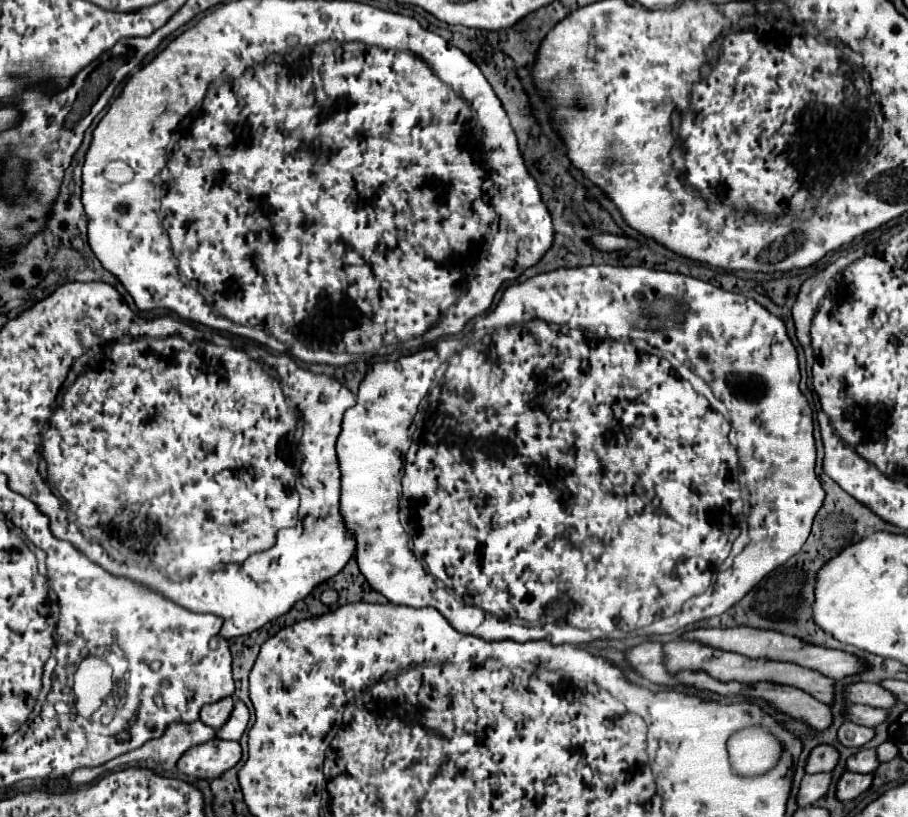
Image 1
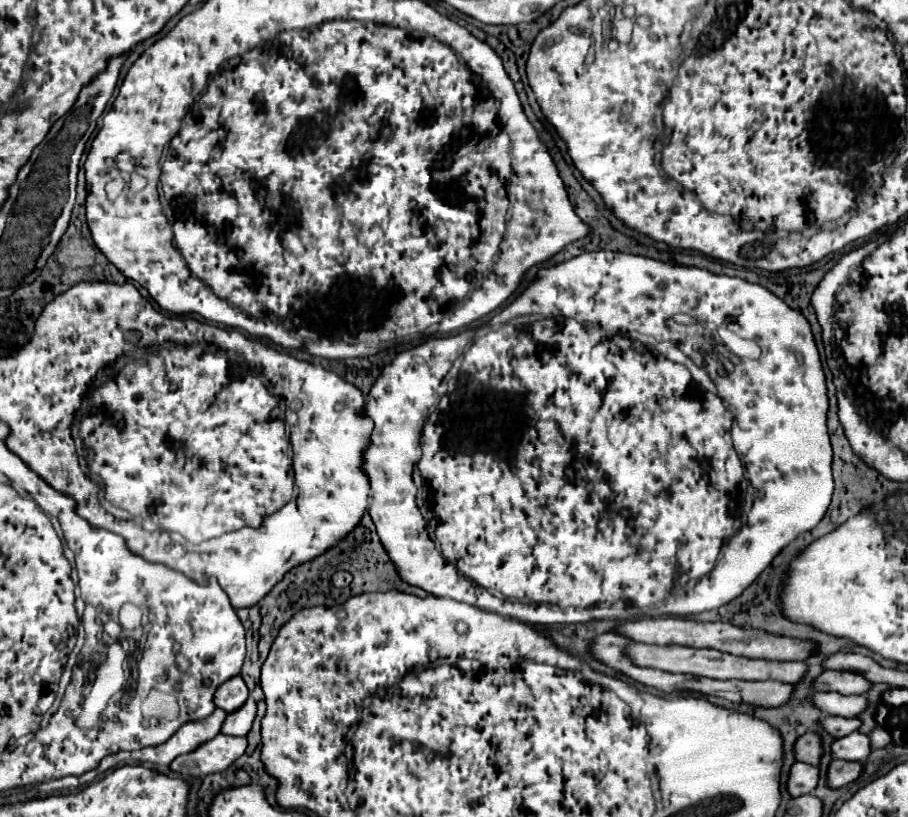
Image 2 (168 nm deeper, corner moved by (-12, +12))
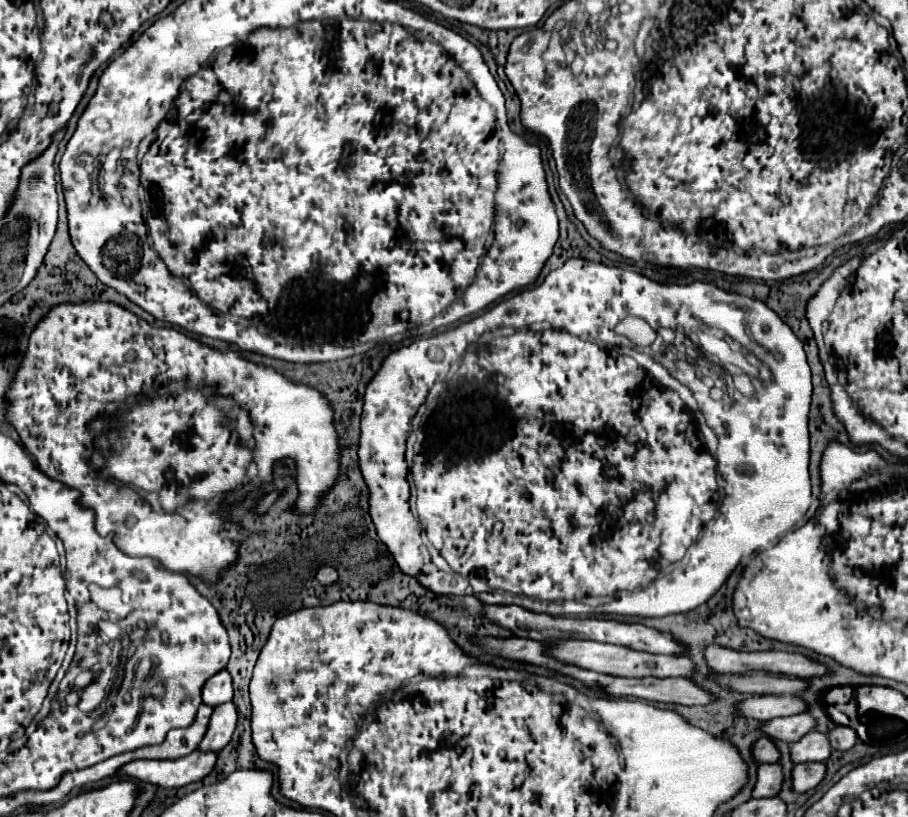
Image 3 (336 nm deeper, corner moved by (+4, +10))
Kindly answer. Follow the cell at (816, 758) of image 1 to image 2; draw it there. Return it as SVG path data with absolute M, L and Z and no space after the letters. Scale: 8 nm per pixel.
M806 733L796 741L796 759L808 765L818 765L822 759L822 739L818 733Z

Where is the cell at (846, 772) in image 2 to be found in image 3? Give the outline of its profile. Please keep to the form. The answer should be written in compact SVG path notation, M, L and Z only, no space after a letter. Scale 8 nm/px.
M800 763L794 765L792 769L792 791L794 793L806 793L810 789L814 789L826 773L826 765L824 763Z

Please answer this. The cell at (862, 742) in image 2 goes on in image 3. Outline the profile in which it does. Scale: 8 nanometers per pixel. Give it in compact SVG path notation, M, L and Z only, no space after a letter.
M818 731L806 733L800 741L790 745L792 763L808 763L808 761L826 761L832 753L828 737Z

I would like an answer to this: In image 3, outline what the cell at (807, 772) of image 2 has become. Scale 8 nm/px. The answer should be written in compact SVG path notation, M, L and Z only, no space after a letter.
M758 765L756 785L752 789L752 797L774 797L782 785L782 767L772 765Z

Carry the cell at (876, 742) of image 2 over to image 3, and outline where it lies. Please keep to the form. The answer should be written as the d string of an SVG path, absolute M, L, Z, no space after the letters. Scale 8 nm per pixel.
M838 725L838 727L830 729L828 739L830 739L832 749L846 751L846 749L850 749L850 747L856 743L856 733L854 733L850 727L842 727L842 725Z

